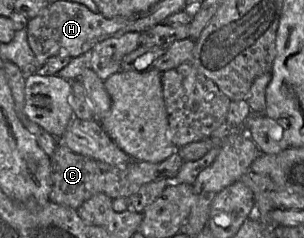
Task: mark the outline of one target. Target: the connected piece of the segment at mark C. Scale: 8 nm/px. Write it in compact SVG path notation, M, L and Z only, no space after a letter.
M59 144L50 156L52 188L49 200L77 210L86 200L97 193L104 193L111 199L129 198L146 183L161 179L174 178L182 165L183 159L178 152L159 163L137 161L132 159L126 166L113 166L94 158L71 151Z

